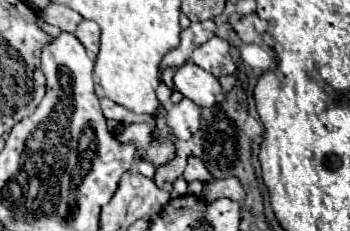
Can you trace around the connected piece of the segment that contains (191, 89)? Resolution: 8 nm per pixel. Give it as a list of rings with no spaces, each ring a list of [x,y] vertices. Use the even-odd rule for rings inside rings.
[[[186,63],[176,71],[174,85],[184,97],[192,99],[198,107],[214,107],[216,103],[224,101],[224,91],[218,79],[194,63]]]

